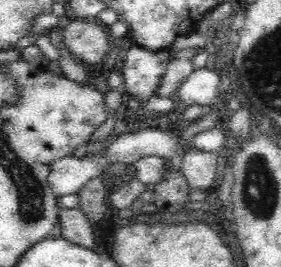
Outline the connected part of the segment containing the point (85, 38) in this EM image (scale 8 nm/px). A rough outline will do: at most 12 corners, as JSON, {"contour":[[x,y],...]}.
{"contour":[[77,18],[61,32],[71,55],[85,66],[100,63],[110,32]]}

